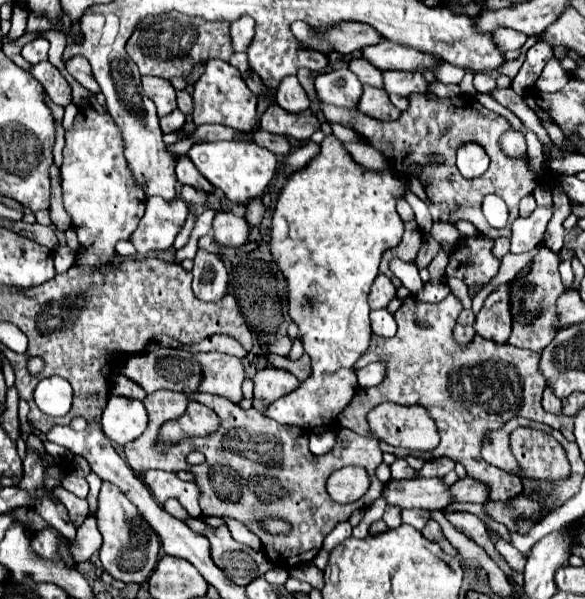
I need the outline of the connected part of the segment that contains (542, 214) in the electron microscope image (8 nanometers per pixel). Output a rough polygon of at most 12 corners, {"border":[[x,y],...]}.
{"border":[[554,205],[518,217],[512,229],[512,253],[534,251]]}

